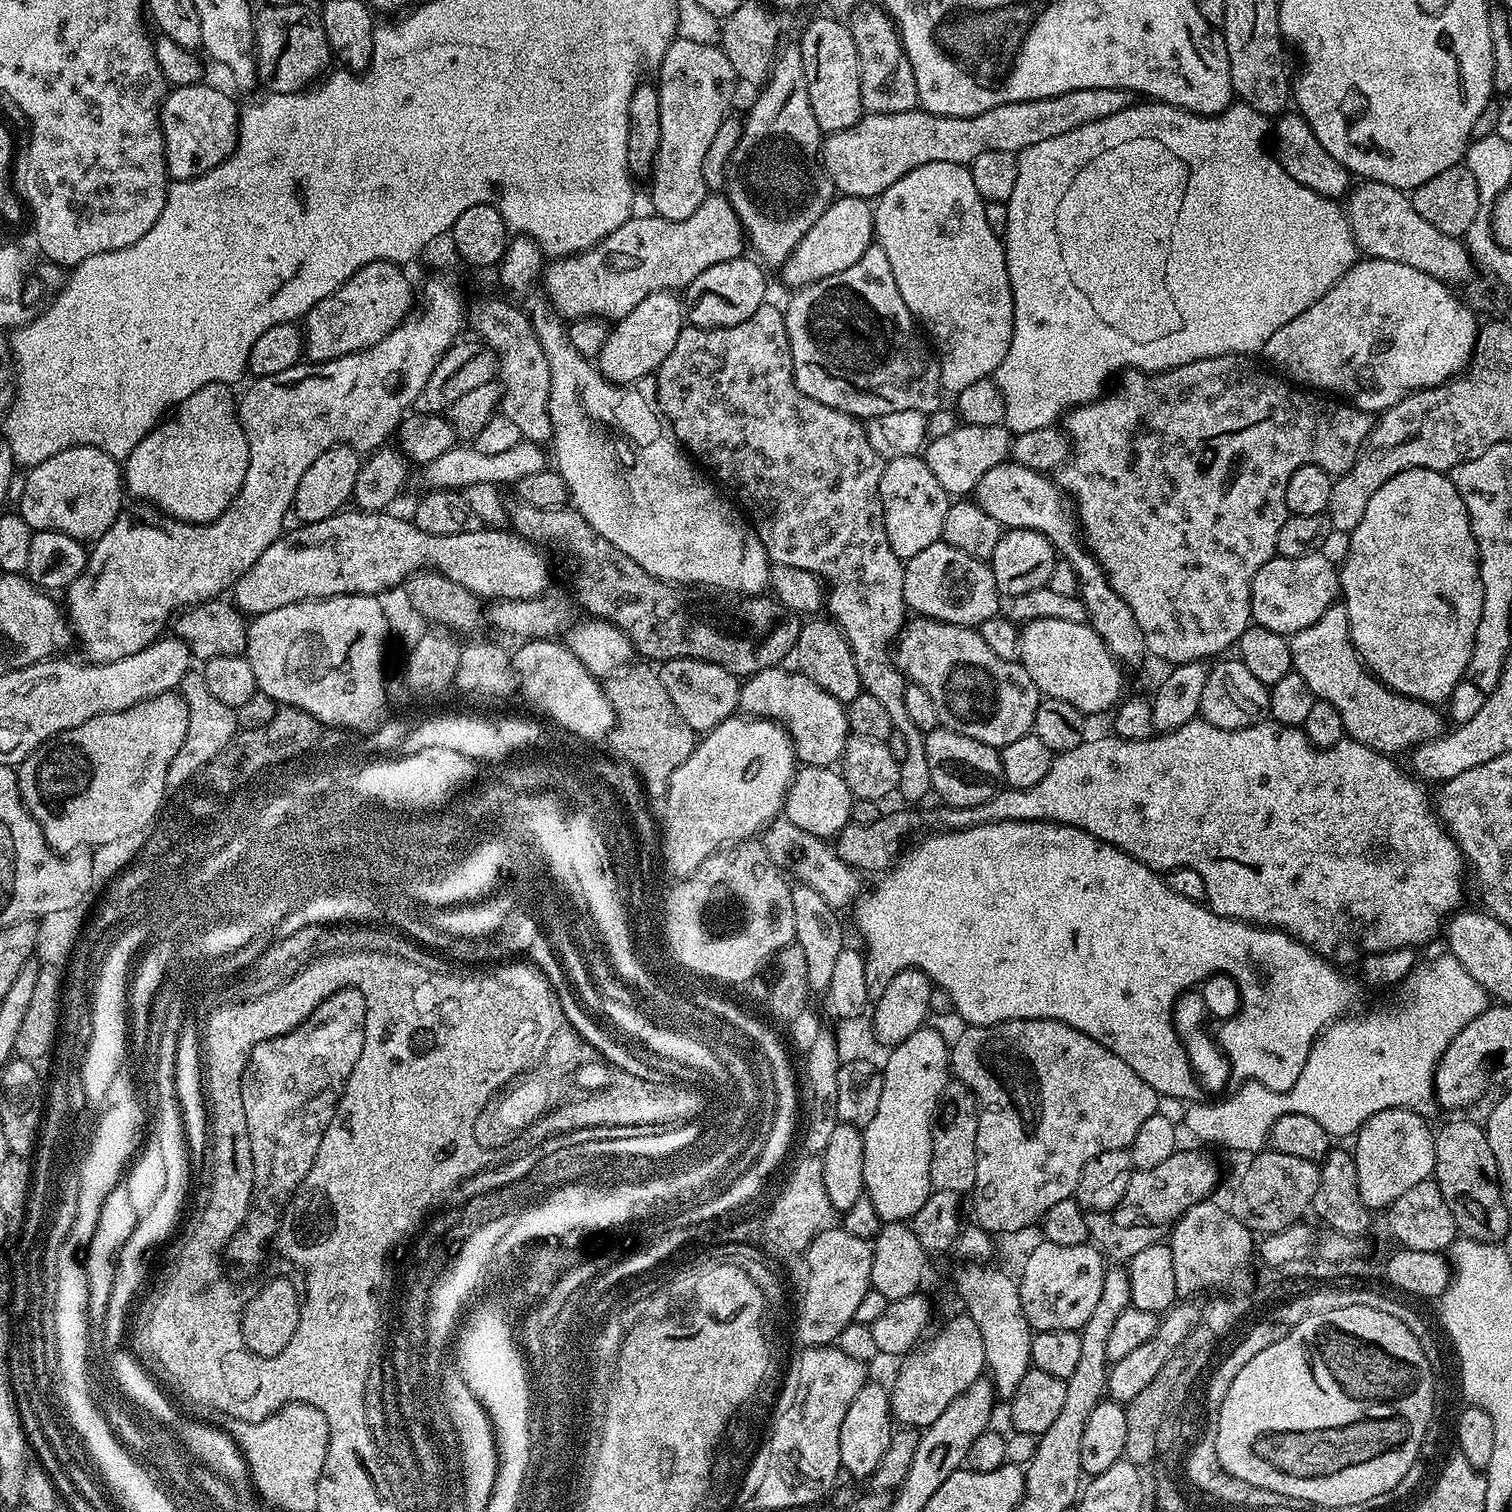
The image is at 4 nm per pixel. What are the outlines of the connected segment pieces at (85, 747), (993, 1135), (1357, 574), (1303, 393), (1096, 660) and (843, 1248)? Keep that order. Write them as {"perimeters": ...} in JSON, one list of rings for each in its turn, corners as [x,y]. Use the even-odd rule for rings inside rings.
{"perimeters":[[[[179,691],[167,692],[166,694],[158,694],[149,700],[138,702],[126,710],[118,710],[114,714],[98,714],[94,718],[82,722],[82,726],[62,730],[57,736],[52,736],[42,746],[35,748],[16,768],[16,781],[26,810],[32,815],[34,822],[38,822],[38,826],[53,853],[76,854],[81,850],[88,850],[84,848],[95,850],[101,844],[113,842],[117,836],[124,836],[125,833],[132,832],[132,829],[140,828],[140,825],[144,824],[144,821],[148,820],[148,817],[152,816],[152,812],[156,810],[156,805],[160,801],[164,788],[166,774],[170,770],[170,762],[174,762],[174,754],[178,754],[178,750],[182,750],[182,742],[186,742],[187,725],[188,707],[184,697],[180,695]]],[[[1007,1020],[1001,1024],[981,1024],[979,1026],[965,1027],[962,1038],[950,1046],[950,1072],[955,1079],[962,1081],[976,1096],[976,1104],[980,1107],[978,1118],[978,1174],[976,1184],[972,1187],[970,1199],[972,1208],[976,1211],[975,1223],[989,1234],[1003,1234],[1017,1232],[1023,1227],[1039,1225],[1043,1221],[1046,1210],[1055,1206],[1057,1202],[1071,1200],[1076,1195],[1078,1178],[1082,1178],[1082,1166],[1090,1162],[1090,1158],[1098,1158],[1106,1150],[1118,1150],[1119,1148],[1131,1149],[1134,1142],[1134,1134],[1146,1122],[1146,1118],[1157,1115],[1159,1095],[1150,1086],[1150,1082],[1142,1082],[1118,1054],[1106,1050],[1094,1038],[1074,1030],[1057,1020]]],[[[1411,468],[1402,470],[1390,478],[1379,490],[1374,493],[1374,498],[1366,502],[1366,510],[1354,526],[1354,530],[1347,537],[1348,553],[1344,556],[1344,568],[1339,569],[1340,591],[1342,602],[1346,606],[1346,614],[1350,622],[1350,638],[1360,655],[1360,660],[1365,668],[1376,679],[1392,688],[1398,694],[1409,696],[1411,700],[1421,700],[1433,706],[1440,706],[1447,701],[1460,680],[1465,679],[1470,654],[1474,650],[1474,634],[1478,630],[1478,622],[1482,614],[1482,582],[1480,581],[1480,555],[1474,542],[1474,534],[1470,530],[1470,522],[1466,514],[1466,506],[1453,486],[1451,479],[1443,472],[1426,470],[1425,468]]],[[[1233,354],[1202,358],[1166,372],[1124,370],[1118,376],[1120,385],[1112,393],[1109,391],[1089,404],[1080,404],[1062,420],[1063,431],[1070,437],[1074,451],[1064,461],[1064,465],[1056,469],[1055,482],[1060,491],[1074,501],[1074,516],[1082,529],[1084,546],[1108,575],[1110,586],[1114,586],[1118,598],[1130,606],[1142,630],[1142,638],[1146,638],[1149,653],[1165,660],[1168,666],[1189,664],[1195,660],[1211,661],[1224,654],[1219,652],[1226,651],[1231,644],[1233,647],[1239,641],[1240,635],[1253,623],[1250,594],[1254,574],[1258,574],[1258,570],[1262,570],[1262,566],[1266,566],[1266,562],[1276,555],[1278,530],[1282,530],[1282,522],[1286,522],[1290,514],[1286,506],[1286,482],[1290,482],[1290,474],[1294,474],[1298,466],[1318,466],[1334,478],[1343,476],[1350,466],[1354,466],[1356,457],[1374,427],[1373,413],[1364,412],[1355,404],[1293,386],[1279,375],[1276,377],[1263,372],[1252,360],[1255,359],[1244,354]]],[[[1038,618],[1034,622],[1020,628],[1020,659],[1030,678],[1040,687],[1045,697],[1070,702],[1082,713],[1108,712],[1121,703],[1124,692],[1124,676],[1121,665],[1102,642],[1099,634],[1092,629],[1092,625],[1085,622],[1062,622],[1062,618]]],[[[835,1226],[814,1237],[807,1252],[803,1253],[803,1260],[808,1273],[804,1276],[804,1297],[796,1312],[796,1336],[804,1346],[828,1346],[836,1341],[848,1324],[853,1323],[854,1310],[858,1310],[862,1298],[866,1298],[872,1287],[872,1244],[850,1234],[842,1226]]]]}

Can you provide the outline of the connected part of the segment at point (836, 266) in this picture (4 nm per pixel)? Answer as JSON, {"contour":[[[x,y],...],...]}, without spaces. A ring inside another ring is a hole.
{"contour":[[[837,195],[822,218],[818,218],[818,222],[814,222],[814,226],[806,230],[806,238],[798,242],[795,251],[782,266],[789,289],[799,290],[822,278],[830,278],[830,274],[846,270],[846,266],[854,266],[854,262],[858,262],[858,258],[862,258],[862,254],[866,254],[866,250],[874,242],[876,227],[873,211],[873,205],[863,196]]]}

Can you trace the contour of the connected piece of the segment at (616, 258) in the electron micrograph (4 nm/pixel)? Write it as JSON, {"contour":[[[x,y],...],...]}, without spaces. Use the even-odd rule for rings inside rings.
{"contour":[[[710,194],[690,218],[667,220],[655,214],[629,216],[618,230],[575,256],[553,259],[543,269],[543,295],[565,321],[581,318],[621,320],[642,298],[655,292],[687,288],[702,270],[741,255],[746,248],[744,227],[727,195]]]}

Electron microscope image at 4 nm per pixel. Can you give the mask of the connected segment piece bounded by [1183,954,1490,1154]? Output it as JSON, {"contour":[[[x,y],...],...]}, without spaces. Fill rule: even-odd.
{"contour":[[[1450,954],[1443,955],[1429,964],[1421,963],[1405,977],[1398,988],[1404,995],[1404,1001],[1397,1008],[1389,1012],[1368,1012],[1365,1016],[1348,1014],[1332,1021],[1312,1044],[1306,1066],[1302,1066],[1302,1074],[1298,1074],[1298,1082],[1294,1082],[1290,1090],[1275,1092],[1261,1084],[1245,1082],[1238,1094],[1225,1100],[1189,1103],[1183,1127],[1188,1128],[1190,1135],[1208,1144],[1222,1144],[1236,1152],[1255,1154],[1267,1145],[1268,1131],[1274,1122],[1286,1114],[1306,1114],[1306,1118],[1314,1118],[1314,1122],[1318,1122],[1318,1126],[1322,1126],[1330,1138],[1355,1137],[1372,1115],[1391,1108],[1408,1108],[1420,1116],[1432,1118],[1438,1112],[1432,1083],[1438,1062],[1442,1054],[1446,1054],[1446,1046],[1454,1042],[1458,1030],[1470,1026],[1470,1022],[1474,1022],[1474,1018],[1478,1018],[1478,1014],[1490,1006],[1488,993],[1478,986],[1478,982],[1474,982],[1474,978],[1470,978],[1466,966],[1462,966],[1462,962]]]}

